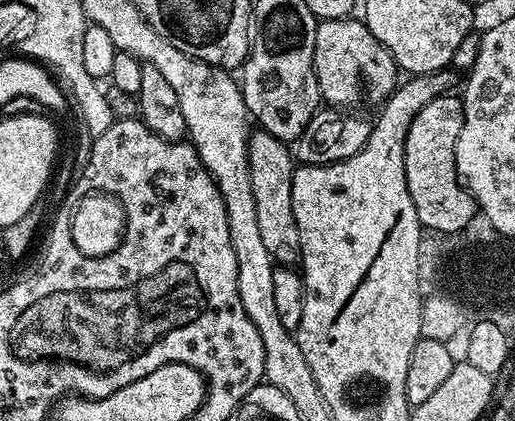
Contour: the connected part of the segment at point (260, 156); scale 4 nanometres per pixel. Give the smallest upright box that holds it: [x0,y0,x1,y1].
[247,128,303,267]

